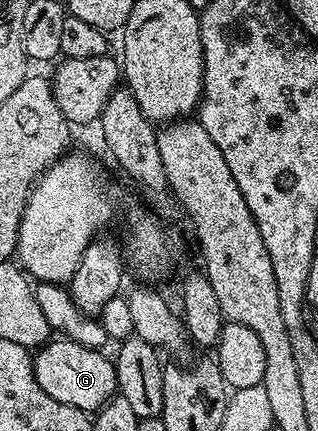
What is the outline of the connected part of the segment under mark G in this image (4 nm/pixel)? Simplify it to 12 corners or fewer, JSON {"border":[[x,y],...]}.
{"border":[[52,338],[33,355],[53,401],[98,412],[117,391],[102,350]]}

